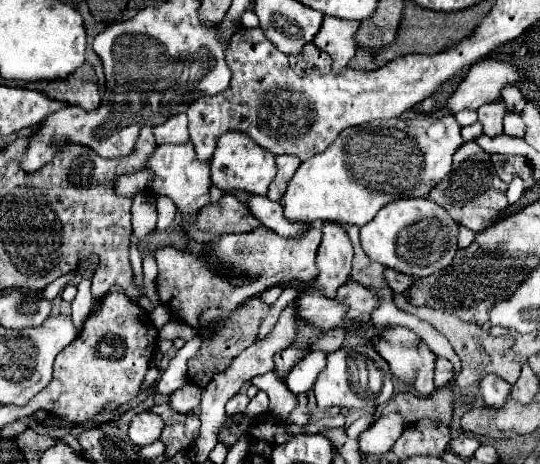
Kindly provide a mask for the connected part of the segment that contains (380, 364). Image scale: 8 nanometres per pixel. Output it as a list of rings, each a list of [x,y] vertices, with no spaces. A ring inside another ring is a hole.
[[[343,347],[333,353],[327,353],[327,365],[319,373],[313,393],[317,397],[319,407],[323,407],[323,409],[337,405],[337,407],[355,407],[355,409],[375,411],[377,405],[381,405],[393,397],[393,373],[389,369],[389,363],[383,361],[383,357],[373,347],[355,347],[355,349]],[[371,367],[377,367],[383,373],[383,383],[377,393],[369,385],[369,369]]]

